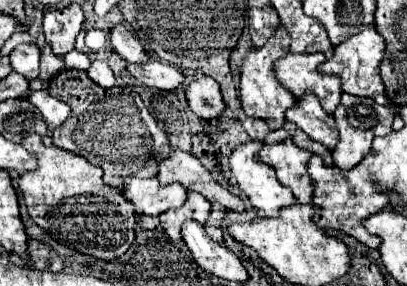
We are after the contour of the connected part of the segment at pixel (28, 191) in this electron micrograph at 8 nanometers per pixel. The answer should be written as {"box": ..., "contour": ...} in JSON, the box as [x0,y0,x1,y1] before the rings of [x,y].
{"box":[17,135,103,215],"contour":[[[29,135],[21,143],[27,151],[33,151],[37,159],[35,171],[25,171],[19,175],[17,185],[25,199],[27,215],[71,215],[75,213],[75,199],[85,199],[85,195],[99,195],[103,183],[103,171],[91,165],[81,155],[63,151],[59,147],[45,147],[39,135]]]}

